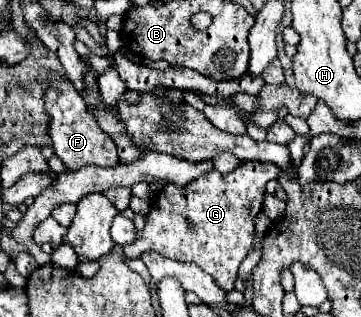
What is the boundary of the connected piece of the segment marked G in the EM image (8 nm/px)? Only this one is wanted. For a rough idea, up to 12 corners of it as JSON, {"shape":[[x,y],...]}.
{"shape":[[242,162],[152,196],[128,258],[194,262],[222,290],[280,170]]}

